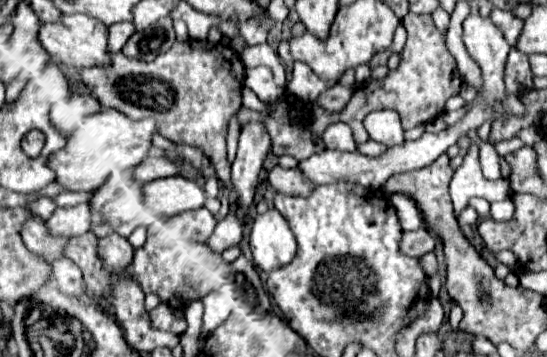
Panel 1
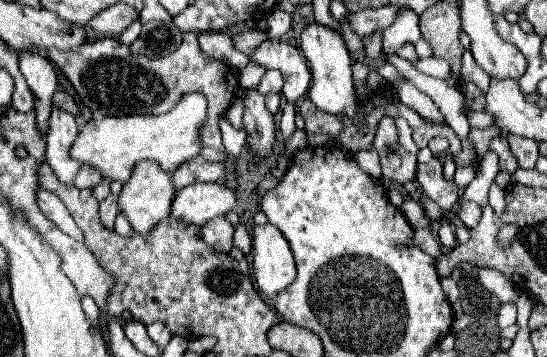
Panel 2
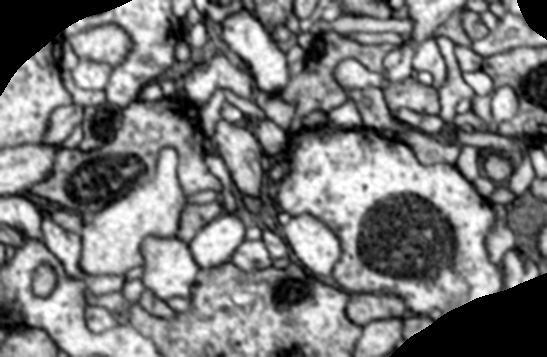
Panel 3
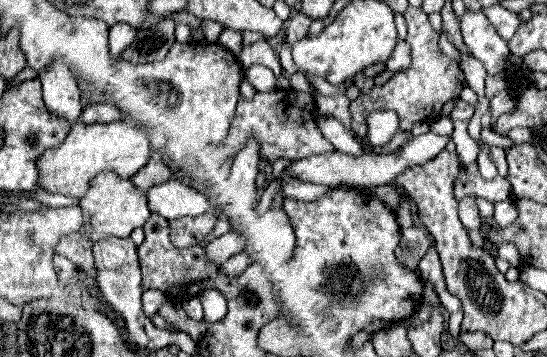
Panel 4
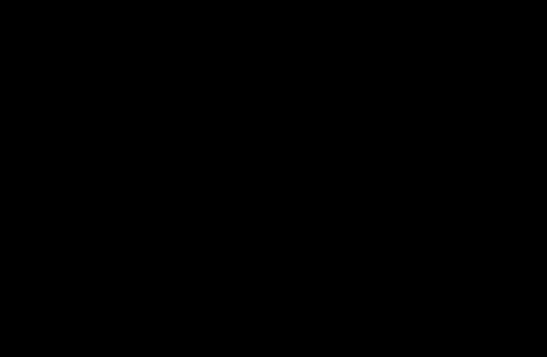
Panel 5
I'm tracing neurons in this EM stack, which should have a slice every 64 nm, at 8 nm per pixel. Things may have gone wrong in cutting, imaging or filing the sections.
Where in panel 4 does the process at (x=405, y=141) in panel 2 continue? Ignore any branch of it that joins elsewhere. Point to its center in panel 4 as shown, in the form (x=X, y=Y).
(x=381, y=125)

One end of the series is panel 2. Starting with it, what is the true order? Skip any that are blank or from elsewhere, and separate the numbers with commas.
2, 3, 1, 4

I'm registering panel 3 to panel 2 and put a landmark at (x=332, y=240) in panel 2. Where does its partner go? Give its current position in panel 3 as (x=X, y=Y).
(x=356, y=200)

